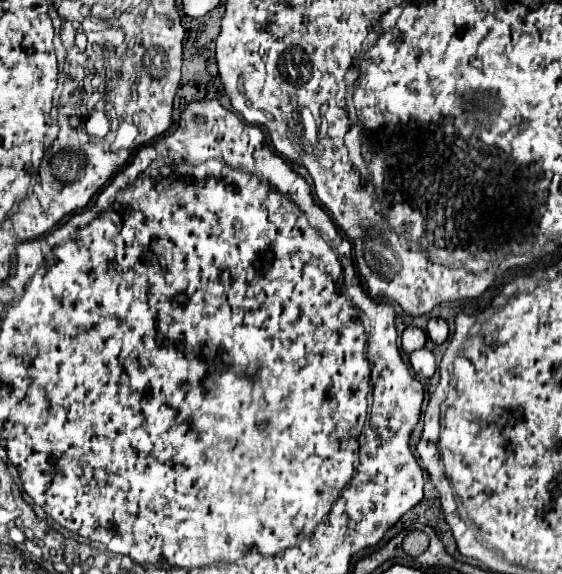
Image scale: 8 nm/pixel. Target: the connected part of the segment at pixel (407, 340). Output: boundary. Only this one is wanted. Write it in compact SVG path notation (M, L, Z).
M410 326L410 328L406 328L404 334L402 334L402 350L404 350L406 354L424 348L424 342L426 342L426 334L424 334L420 328Z

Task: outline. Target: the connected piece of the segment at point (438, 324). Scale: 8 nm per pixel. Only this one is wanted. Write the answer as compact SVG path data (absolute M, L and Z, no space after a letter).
M432 318L428 322L428 336L434 344L442 344L448 338L448 324L442 318Z

